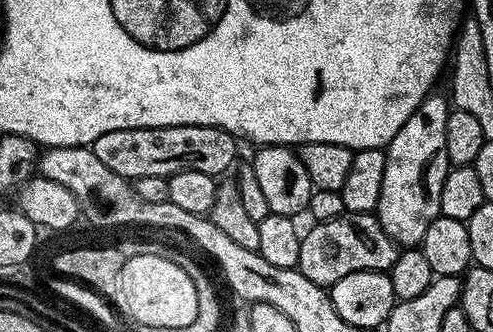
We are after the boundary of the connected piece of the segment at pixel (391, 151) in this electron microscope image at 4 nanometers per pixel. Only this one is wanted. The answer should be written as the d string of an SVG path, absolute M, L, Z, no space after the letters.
M436 95L424 97L421 105L399 127L385 149L383 191L379 191L379 203L375 210L377 222L398 246L420 246L427 227L441 216L439 195L443 195L443 179L450 171L447 155L447 119L451 105Z

